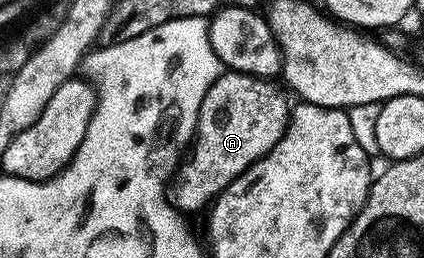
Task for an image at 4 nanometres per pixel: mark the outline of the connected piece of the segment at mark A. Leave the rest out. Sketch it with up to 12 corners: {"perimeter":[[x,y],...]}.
{"perimeter":[[222,72],[169,185],[204,210],[289,126],[272,80]]}

